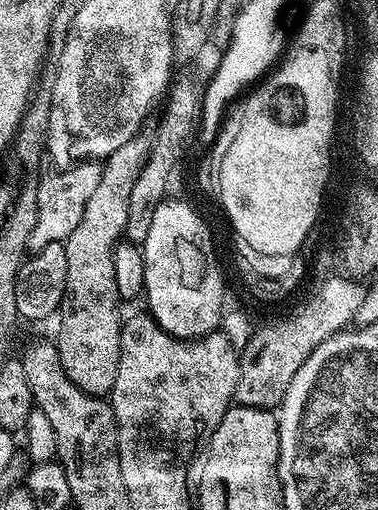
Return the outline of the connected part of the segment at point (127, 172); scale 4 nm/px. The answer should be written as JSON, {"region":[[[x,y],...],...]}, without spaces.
{"region":[[[143,127],[138,130],[136,135],[132,135],[132,139],[128,139],[128,143],[124,143],[124,147],[120,147],[120,151],[112,151],[112,155],[105,158],[100,184],[96,186],[96,192],[88,199],[88,203],[84,203],[84,215],[80,215],[80,223],[76,223],[76,231],[72,231],[72,235],[68,235],[64,242],[68,255],[68,279],[62,307],[56,317],[56,322],[58,321],[56,344],[60,363],[64,367],[68,379],[72,379],[72,383],[76,383],[76,387],[80,387],[82,391],[90,393],[94,397],[109,394],[110,389],[116,383],[116,371],[120,359],[120,335],[124,317],[118,314],[120,298],[116,291],[116,274],[112,255],[126,232],[128,198],[132,196],[132,183],[136,183],[136,179],[152,151],[154,134],[153,128]]]}

